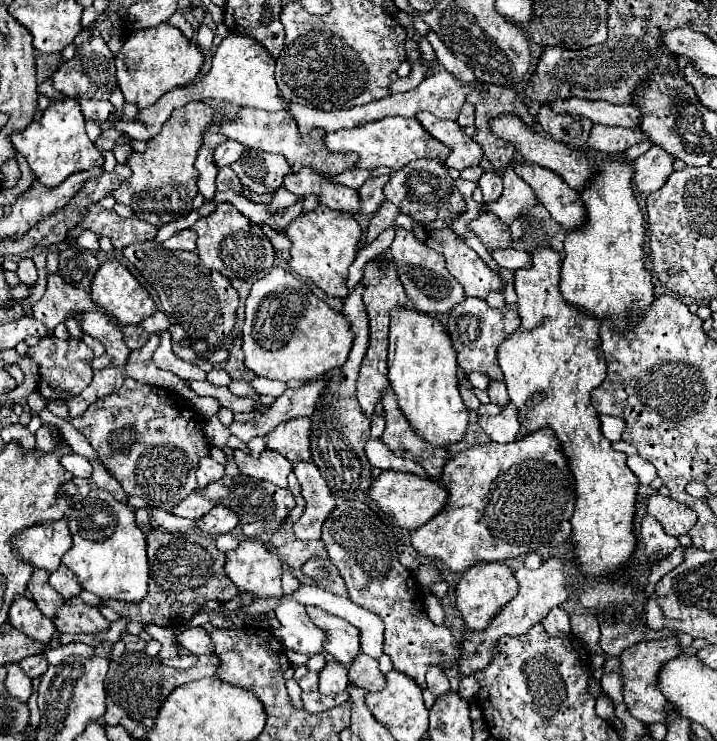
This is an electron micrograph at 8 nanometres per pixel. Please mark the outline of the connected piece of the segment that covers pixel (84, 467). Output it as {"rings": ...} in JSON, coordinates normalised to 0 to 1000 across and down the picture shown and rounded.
{"rings":[[[93,611],[85,617],[85,628],[96,636],[96,638],[105,638],[105,641],[119,641],[119,638],[127,638],[127,625],[113,617],[113,614],[105,614],[105,611]]]}

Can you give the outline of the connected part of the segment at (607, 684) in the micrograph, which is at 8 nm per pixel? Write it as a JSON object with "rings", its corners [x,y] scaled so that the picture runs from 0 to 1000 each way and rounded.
{"rings":[[[863,906],[844,908],[838,914],[838,930],[844,935],[866,935],[866,911],[863,911]]]}

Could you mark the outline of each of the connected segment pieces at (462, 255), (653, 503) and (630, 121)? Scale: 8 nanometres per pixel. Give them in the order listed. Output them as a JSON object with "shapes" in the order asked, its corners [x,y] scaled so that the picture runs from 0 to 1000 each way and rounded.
{"shapes":[[[[629,309],[604,312],[593,328],[621,347],[626,368],[646,385],[654,401],[676,404],[685,393],[702,393],[699,374],[690,371]]],[[[908,668],[902,676],[902,692],[911,695],[927,714],[927,719],[947,725],[958,722],[961,714],[969,709],[972,695],[953,679],[925,671],[925,668]]],[[[788,134],[774,136],[768,144],[777,152],[813,155],[824,166],[849,171],[888,171],[894,166],[894,150],[886,142],[855,142],[847,136],[816,136],[816,134]]]]}

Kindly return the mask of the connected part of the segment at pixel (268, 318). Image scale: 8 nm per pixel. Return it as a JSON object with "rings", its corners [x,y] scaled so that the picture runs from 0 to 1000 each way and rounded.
{"rings":[[[381,360],[367,377],[361,377],[342,406],[342,439],[339,439],[339,474],[342,495],[361,509],[375,509],[386,514],[437,514],[450,509],[456,501],[476,495],[484,487],[484,476],[492,466],[492,449],[481,433],[478,422],[464,420],[450,404],[439,401],[428,382],[411,374],[395,360]]]}

